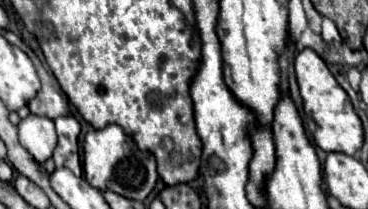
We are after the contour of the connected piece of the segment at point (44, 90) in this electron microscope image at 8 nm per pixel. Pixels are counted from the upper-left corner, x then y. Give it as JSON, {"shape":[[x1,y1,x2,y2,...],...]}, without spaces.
{"shape":[[29,50,27,52,29,58,33,60,35,68,37,68,37,74,41,78,41,90,37,92,37,96,29,102,29,110,31,114,37,114,37,116,45,116,45,118,59,118,59,116,67,116,69,114,69,100,67,96,63,94,63,90,59,88,55,76,41,64,41,60]]}

